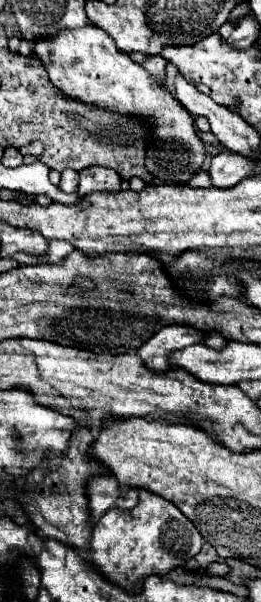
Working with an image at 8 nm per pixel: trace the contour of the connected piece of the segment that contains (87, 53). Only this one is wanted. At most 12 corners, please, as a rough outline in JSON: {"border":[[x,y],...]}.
{"border":[[98,26],[34,44],[64,94],[152,120],[150,174],[188,182],[206,148],[186,108]]}

